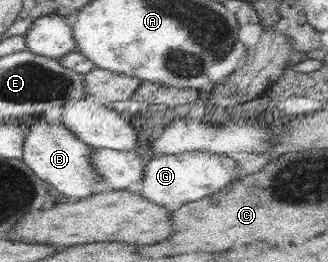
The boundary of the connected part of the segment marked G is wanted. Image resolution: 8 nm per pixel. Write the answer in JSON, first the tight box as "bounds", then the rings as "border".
{"bounds":[126,151,241,211],"border":[[[188,151],[155,156],[148,159],[142,179],[138,183],[129,185],[126,190],[173,211],[182,207],[183,204],[198,201],[226,187],[235,180],[234,175],[240,170],[241,166],[238,162],[232,160],[227,154]]]}

